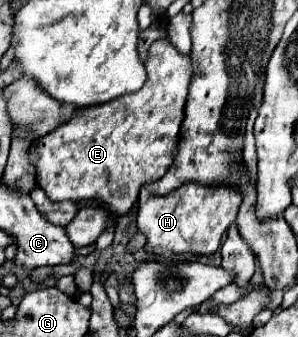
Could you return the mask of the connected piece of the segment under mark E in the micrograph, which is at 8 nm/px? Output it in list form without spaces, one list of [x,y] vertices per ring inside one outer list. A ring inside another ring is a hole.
[[[164,39],[152,43],[146,71],[148,79],[140,91],[88,109],[76,109],[68,123],[38,139],[40,145],[32,151],[36,183],[52,201],[98,197],[112,213],[124,215],[136,205],[142,183],[156,181],[168,171],[180,143],[194,63],[190,55],[178,53],[178,49]]]

